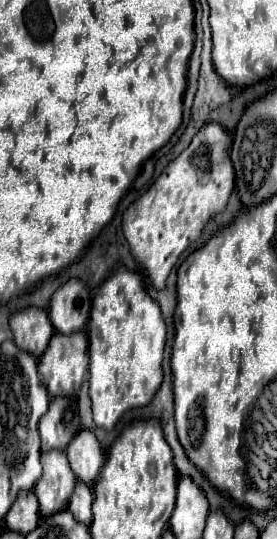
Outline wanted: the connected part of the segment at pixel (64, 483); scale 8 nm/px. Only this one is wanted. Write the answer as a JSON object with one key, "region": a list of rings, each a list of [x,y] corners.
{"region":[[[55,449],[41,453],[41,465],[43,465],[43,475],[35,483],[33,493],[39,499],[41,515],[49,517],[51,513],[57,513],[59,509],[67,507],[71,489],[75,487],[77,479],[73,477],[65,451]]]}

